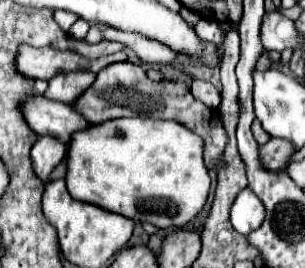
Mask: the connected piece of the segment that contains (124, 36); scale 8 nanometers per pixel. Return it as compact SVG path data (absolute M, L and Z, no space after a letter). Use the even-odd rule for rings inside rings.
M103 27L101 31L105 33L107 41L125 43L129 49L133 49L139 55L139 59L143 59L147 63L173 65L173 59L177 57L177 55L173 55L173 51L169 51L169 47L165 47L161 43L153 43L151 39L145 39L143 35L133 35L127 31L111 31L111 27Z

